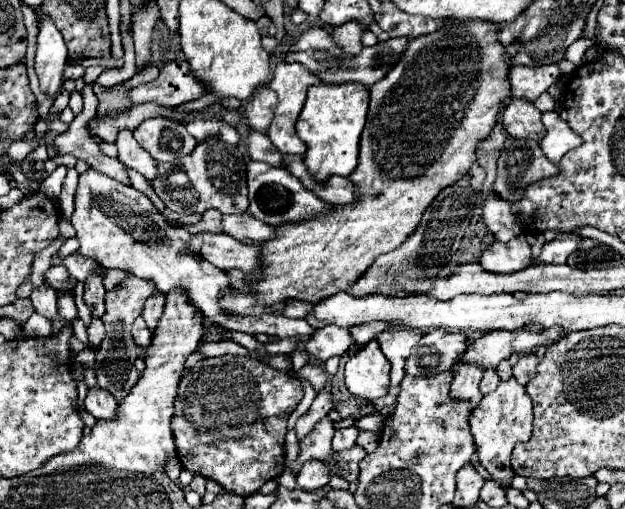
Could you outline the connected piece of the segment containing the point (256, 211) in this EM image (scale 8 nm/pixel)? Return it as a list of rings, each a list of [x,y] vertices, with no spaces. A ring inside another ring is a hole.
[[[250,160],[246,164],[246,180],[248,180],[248,198],[250,198],[250,208],[248,212],[262,220],[264,224],[278,226],[282,222],[298,222],[298,220],[308,220],[316,216],[318,212],[330,210],[330,204],[314,196],[314,192],[306,190],[298,178],[294,178],[288,170],[276,168],[264,162],[254,162]]]

